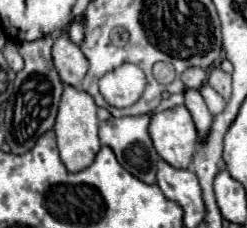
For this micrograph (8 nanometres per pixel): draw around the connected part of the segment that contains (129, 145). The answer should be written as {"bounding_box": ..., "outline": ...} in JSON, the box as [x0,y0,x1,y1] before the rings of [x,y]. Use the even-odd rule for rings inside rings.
{"bounding_box":[99,113,161,183],"outline":[[[151,113],[149,115],[141,115],[141,117],[121,117],[121,119],[107,119],[99,125],[99,139],[103,145],[111,147],[117,161],[121,163],[123,169],[127,169],[133,177],[141,179],[143,183],[155,183],[155,175],[157,175],[157,163],[161,161],[153,143],[151,143],[151,137],[147,133],[147,125],[149,125],[149,119],[151,119]]]}

